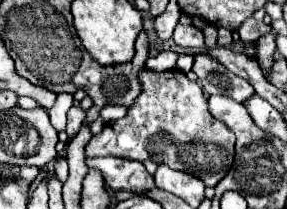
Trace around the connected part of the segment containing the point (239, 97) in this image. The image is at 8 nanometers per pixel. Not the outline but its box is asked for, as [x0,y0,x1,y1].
[193,55,255,103]

